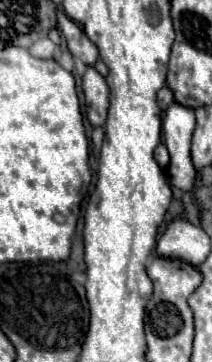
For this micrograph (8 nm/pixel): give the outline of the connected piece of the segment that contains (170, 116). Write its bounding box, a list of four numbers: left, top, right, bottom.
[162,103,196,191]

